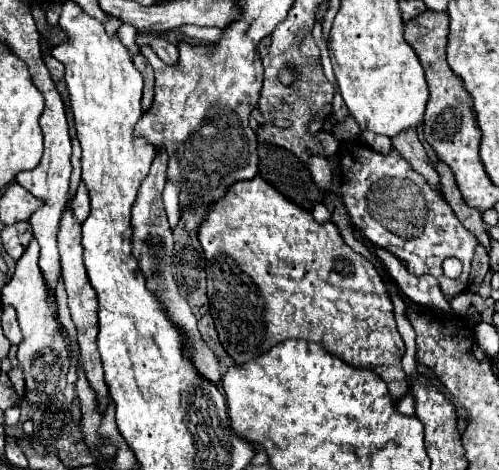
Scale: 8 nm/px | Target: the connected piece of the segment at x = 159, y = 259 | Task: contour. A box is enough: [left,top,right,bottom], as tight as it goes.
[131,151,221,383]

